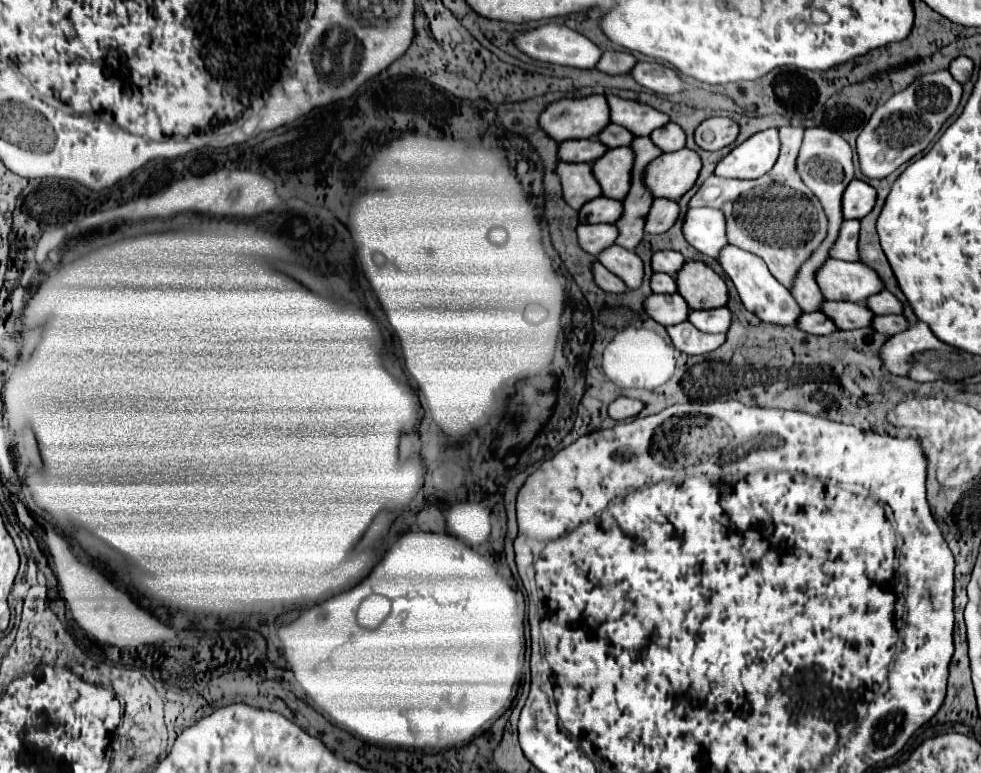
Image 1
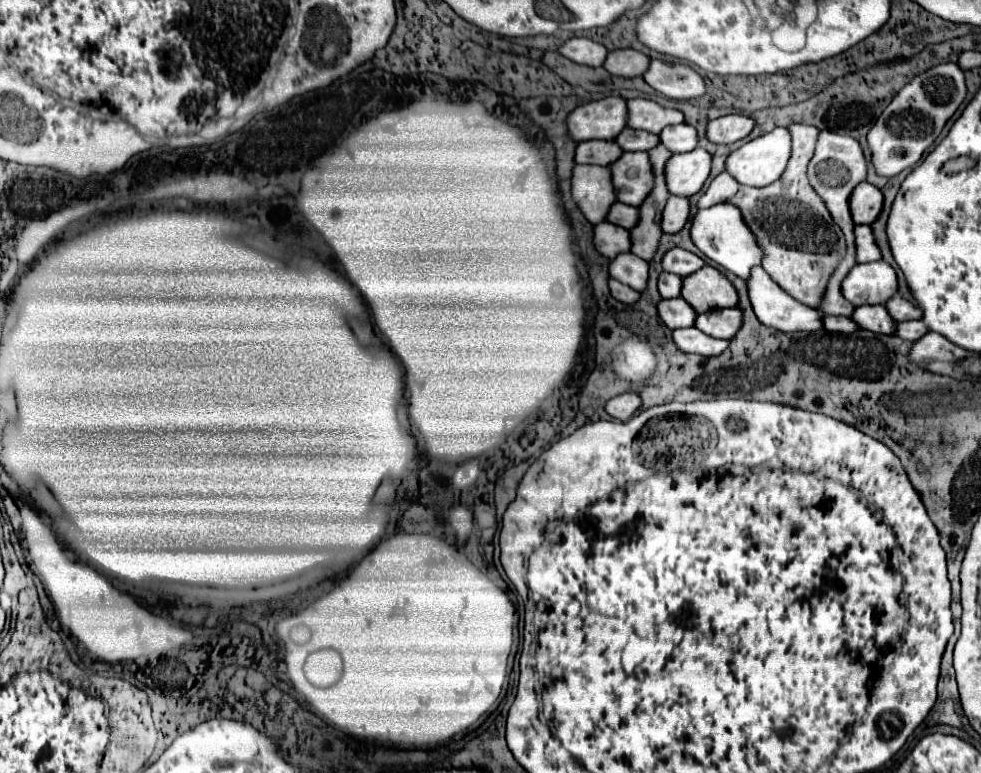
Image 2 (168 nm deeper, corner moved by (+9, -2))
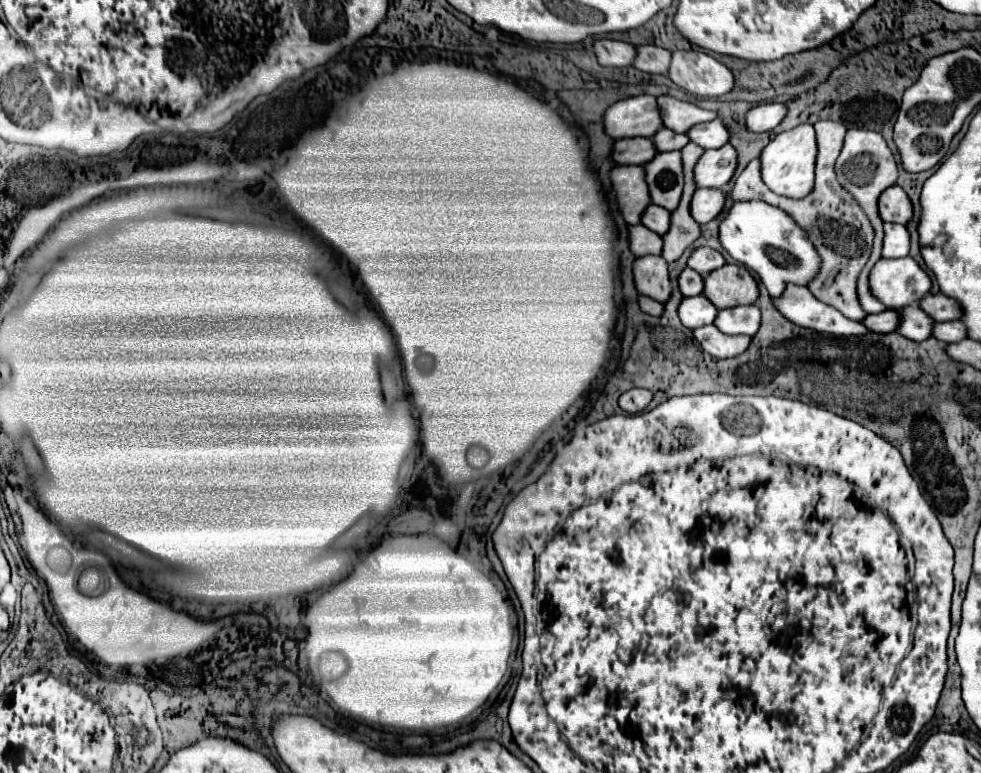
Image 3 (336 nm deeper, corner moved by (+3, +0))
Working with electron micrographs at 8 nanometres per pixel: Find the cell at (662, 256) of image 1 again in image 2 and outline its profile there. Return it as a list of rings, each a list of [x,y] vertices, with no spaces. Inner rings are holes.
[[[681,247],[667,251],[663,257],[663,269],[677,273],[681,277],[687,277],[687,275],[699,271],[703,265],[705,265],[705,261],[699,255],[687,251],[687,249],[681,249]]]

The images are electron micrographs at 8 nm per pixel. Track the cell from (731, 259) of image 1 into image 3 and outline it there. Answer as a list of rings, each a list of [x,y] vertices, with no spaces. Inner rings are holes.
[[[789,283],[779,297],[771,297],[771,303],[785,319],[799,327],[837,337],[869,333],[859,321],[851,321],[845,315],[841,315],[835,307],[817,301],[807,287]]]

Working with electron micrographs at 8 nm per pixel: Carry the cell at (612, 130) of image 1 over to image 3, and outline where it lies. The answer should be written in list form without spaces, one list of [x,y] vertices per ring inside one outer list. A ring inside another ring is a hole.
[[[659,129],[653,137],[651,137],[653,145],[657,151],[675,151],[685,147],[685,143],[689,143],[689,139],[685,139],[685,135],[673,133],[669,129]]]

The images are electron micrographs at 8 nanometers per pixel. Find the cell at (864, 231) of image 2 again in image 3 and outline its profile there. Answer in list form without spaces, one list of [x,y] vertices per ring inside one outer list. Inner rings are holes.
[[[885,223],[883,227],[883,257],[905,257],[909,255],[909,233],[905,225],[895,225],[895,223]]]

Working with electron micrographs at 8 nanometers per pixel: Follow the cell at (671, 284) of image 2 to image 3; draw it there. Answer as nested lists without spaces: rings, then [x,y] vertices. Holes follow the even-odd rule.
[[[689,267],[683,269],[683,273],[679,275],[677,281],[679,281],[679,291],[681,291],[683,297],[699,295],[703,291],[703,277],[697,271],[689,269]]]

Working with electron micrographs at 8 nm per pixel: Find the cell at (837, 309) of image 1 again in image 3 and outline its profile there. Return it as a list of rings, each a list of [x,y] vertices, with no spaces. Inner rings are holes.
[[[901,307],[895,309],[897,317],[899,317],[899,327],[897,333],[901,333],[903,337],[909,337],[913,341],[925,341],[931,337],[931,327],[933,327],[933,319],[929,319],[919,307]]]

